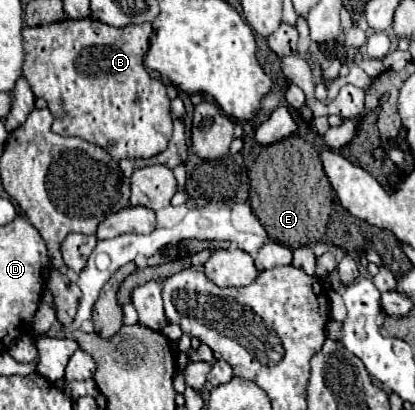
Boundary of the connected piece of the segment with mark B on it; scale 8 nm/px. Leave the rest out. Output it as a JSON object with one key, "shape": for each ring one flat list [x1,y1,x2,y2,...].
{"shape":[[93,18,85,20,59,20,49,26,25,26,23,36,23,76,27,78,33,94,43,98,55,116,53,132,61,136,79,136,91,144,105,148,113,160,121,158,151,158,163,148,171,138,173,116,169,110,169,96,165,84,153,78,145,68,143,60,151,42,151,24,131,24,127,28,115,28]]}

